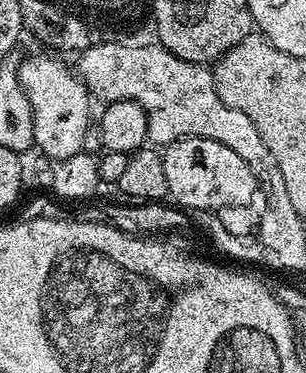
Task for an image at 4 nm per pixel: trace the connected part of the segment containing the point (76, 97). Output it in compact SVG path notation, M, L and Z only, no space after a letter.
M35 53L22 62L18 62L19 85L31 104L33 115L34 148L40 149L52 162L67 160L71 156L84 152L87 141L87 128L92 128L91 101L82 77L71 69L58 56L47 53Z

